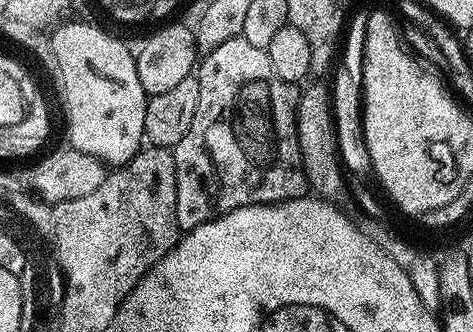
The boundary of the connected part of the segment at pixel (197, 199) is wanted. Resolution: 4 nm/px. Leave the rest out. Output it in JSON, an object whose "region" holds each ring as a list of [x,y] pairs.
{"region":[[[243,37],[224,41],[198,67],[198,109],[194,109],[194,121],[190,121],[190,129],[186,129],[186,137],[178,141],[174,148],[176,156],[176,220],[181,232],[193,231],[198,225],[217,219],[220,215],[230,213],[239,207],[249,207],[259,203],[284,203],[288,199],[302,199],[309,194],[308,178],[304,175],[304,159],[300,156],[300,135],[296,131],[296,109],[298,91],[293,84],[282,81],[278,73],[270,65],[270,57],[263,47],[250,45]]]}

